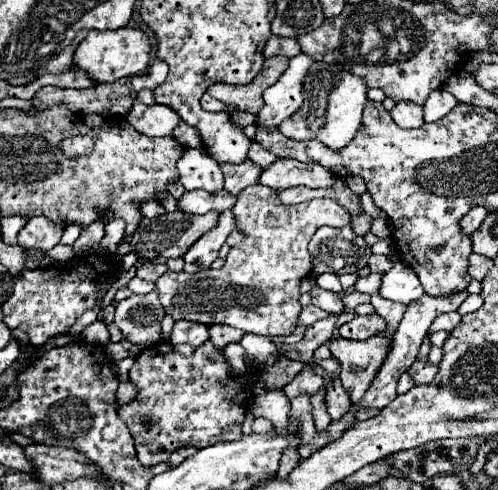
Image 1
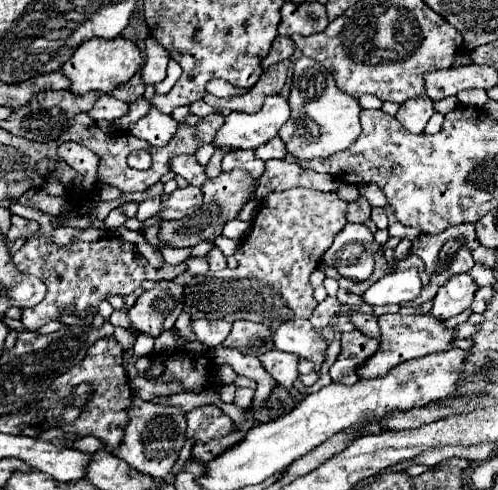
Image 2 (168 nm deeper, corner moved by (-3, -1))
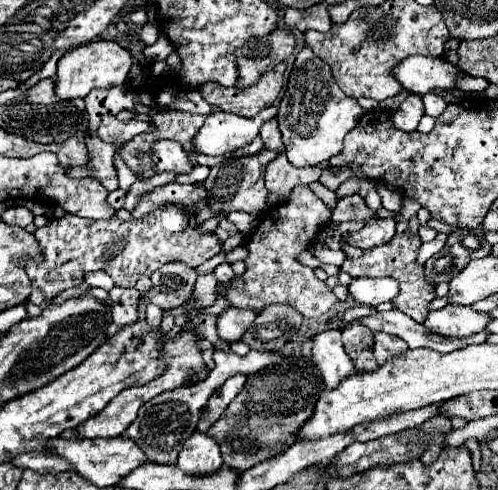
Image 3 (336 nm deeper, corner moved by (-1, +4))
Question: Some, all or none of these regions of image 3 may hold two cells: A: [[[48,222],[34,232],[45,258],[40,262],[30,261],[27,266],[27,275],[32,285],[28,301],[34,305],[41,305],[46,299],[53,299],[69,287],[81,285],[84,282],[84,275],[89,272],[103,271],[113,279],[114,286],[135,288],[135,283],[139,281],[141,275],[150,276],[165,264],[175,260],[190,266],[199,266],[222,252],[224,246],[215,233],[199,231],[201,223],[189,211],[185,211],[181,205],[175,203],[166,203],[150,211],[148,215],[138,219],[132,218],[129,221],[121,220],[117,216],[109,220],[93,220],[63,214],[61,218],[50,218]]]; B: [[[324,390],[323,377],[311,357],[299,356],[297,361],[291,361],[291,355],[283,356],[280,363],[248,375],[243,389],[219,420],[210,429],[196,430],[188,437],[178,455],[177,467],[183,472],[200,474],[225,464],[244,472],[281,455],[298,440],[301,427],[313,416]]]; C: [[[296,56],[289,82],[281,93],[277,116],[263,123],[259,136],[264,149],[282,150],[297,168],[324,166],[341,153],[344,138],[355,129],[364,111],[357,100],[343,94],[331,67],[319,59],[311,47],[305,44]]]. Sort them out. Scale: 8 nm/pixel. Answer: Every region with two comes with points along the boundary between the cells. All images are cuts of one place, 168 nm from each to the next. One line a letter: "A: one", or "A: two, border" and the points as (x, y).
A: one
B: two, border (204, 431), (211, 435), (218, 444), (224, 463)
C: two, border (276, 118), (281, 134), (283, 150)

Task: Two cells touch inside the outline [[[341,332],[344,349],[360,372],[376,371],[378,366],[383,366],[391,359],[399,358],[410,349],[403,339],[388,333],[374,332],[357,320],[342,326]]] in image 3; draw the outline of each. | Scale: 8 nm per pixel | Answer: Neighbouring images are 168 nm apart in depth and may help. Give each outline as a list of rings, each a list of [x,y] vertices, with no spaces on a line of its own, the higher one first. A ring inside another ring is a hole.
[[[359,321],[341,327],[344,349],[360,372],[372,372],[378,368],[373,354],[376,332]]]
[[[376,332],[374,340],[373,354],[378,366],[383,366],[391,359],[399,358],[410,349],[403,339],[388,333]]]

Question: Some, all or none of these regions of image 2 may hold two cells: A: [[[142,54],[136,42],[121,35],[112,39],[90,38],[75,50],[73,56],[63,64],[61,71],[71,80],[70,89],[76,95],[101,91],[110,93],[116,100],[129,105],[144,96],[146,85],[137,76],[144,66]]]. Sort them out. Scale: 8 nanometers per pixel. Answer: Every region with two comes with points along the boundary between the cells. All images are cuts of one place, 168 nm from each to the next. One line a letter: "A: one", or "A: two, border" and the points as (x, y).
A: two, border (136, 76), (134, 75), (128, 81), (118, 85), (109, 92)

